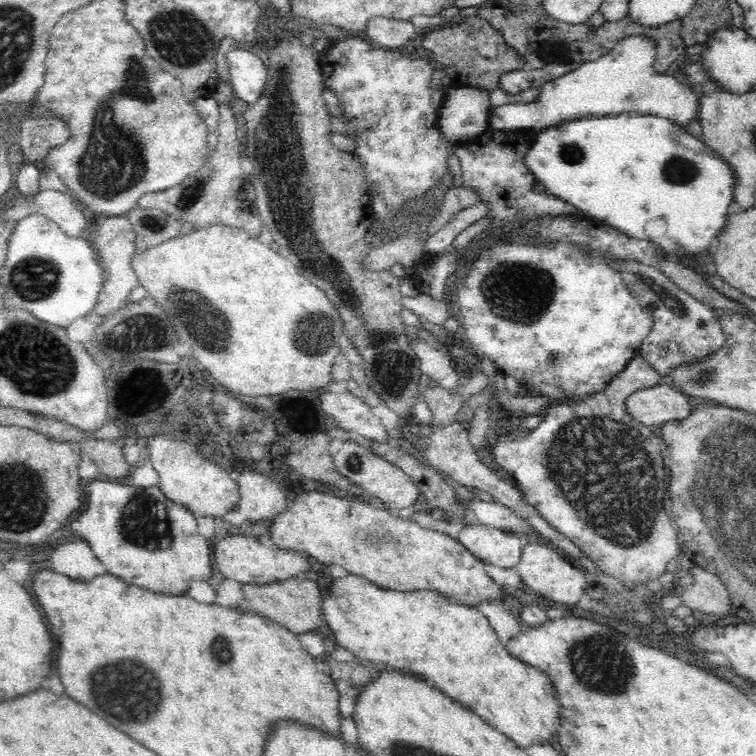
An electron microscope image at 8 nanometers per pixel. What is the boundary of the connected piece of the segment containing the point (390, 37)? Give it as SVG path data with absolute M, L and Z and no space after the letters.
M375 16L368 21L363 33L365 39L380 48L396 49L415 39L420 30L406 20Z

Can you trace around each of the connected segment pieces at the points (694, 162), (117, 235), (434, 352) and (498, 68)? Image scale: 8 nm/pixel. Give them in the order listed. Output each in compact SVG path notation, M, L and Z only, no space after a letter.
M632 112L632 114L584 116L550 127L544 127L536 131L536 140L528 148L528 152L524 156L524 163L534 173L536 181L540 185L544 185L546 191L578 208L579 211L586 212L586 216L590 214L592 218L602 220L604 224L620 230L622 234L630 236L630 238L652 241L660 250L668 250L692 258L708 256L708 249L713 244L712 240L717 238L722 232L722 228L726 226L728 206L734 202L734 184L736 184L734 169L709 146L706 146L701 139L688 132L685 126L669 118L640 115Z
M128 214L98 220L98 230L96 230L96 234L93 234L91 243L98 262L103 268L104 277L93 311L100 316L110 316L110 314L118 312L126 304L130 292L136 286L140 286L140 281L138 281L138 277L132 268L132 258L134 258L134 252L138 250L136 247L136 231L132 228Z
M416 326L414 329L418 331L418 336L410 342L414 345L414 353L418 355L422 374L435 380L446 390L456 390L460 376L456 373L451 354L448 350L447 352L438 350L437 340L423 326Z
M446 16L444 24L428 28L421 46L432 52L431 64L434 68L443 68L453 86L472 85L488 89L490 92L499 88L500 76L512 70L527 67L524 57L511 48L504 36L480 16Z

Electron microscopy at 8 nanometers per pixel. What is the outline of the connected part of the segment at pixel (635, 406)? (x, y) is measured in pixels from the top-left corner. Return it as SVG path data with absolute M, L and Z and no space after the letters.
M656 385L652 388L636 390L626 398L626 411L628 414L646 426L658 429L670 420L684 420L694 406L690 405L688 395L677 391L672 385Z

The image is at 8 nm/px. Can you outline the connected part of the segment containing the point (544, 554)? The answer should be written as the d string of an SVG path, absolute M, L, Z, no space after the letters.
M528 543L524 546L520 562L515 567L524 586L530 587L533 592L548 597L554 602L574 606L587 590L584 569L556 548Z

